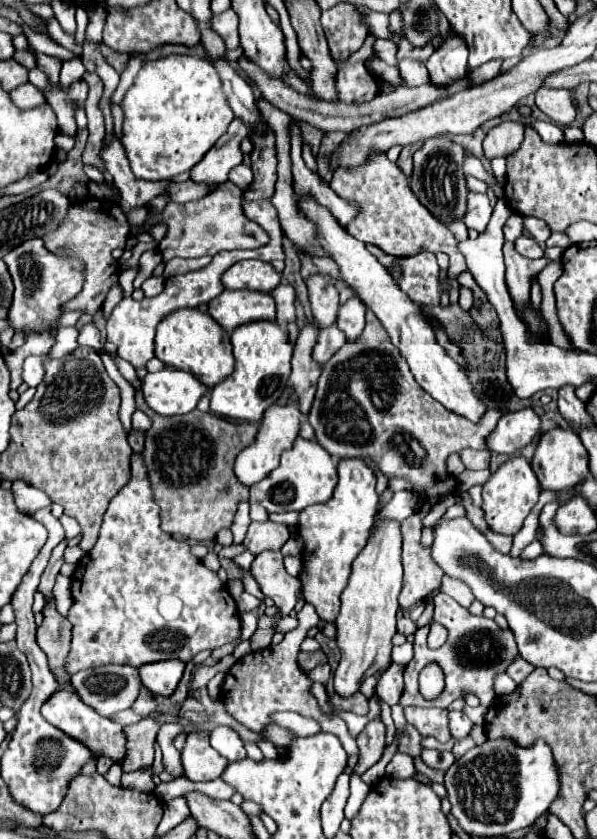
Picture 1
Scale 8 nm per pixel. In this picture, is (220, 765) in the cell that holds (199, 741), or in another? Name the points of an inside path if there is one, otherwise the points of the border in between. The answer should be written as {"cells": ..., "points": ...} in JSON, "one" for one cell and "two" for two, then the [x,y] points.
{"cells":"one","points":[[200,760]]}

